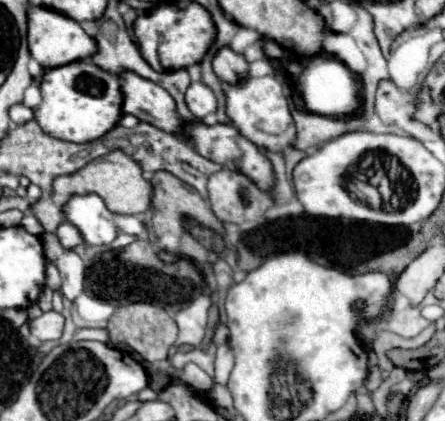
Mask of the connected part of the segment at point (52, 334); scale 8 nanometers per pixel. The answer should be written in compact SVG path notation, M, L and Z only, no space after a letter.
M56 311L42 313L38 319L30 321L30 331L40 341L60 339L62 329L64 329L64 315L62 313L56 313Z

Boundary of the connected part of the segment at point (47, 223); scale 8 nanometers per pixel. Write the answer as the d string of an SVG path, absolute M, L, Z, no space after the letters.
M112 151L104 157L94 159L92 163L88 163L88 167L82 167L78 173L58 177L54 181L52 195L48 199L38 199L30 211L40 219L46 233L54 233L56 227L62 223L62 205L72 195L86 195L86 193L100 195L106 207L112 213L120 213L120 215L146 213L152 201L152 185L142 177L142 167L132 157L124 155L124 151Z

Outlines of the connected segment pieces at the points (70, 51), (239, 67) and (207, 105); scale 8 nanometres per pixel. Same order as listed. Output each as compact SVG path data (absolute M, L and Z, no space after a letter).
M32 7L28 13L28 47L30 55L44 67L62 67L80 59L90 59L92 51L96 51L96 41L84 33L78 21L60 15L58 11L50 11L44 7Z
M230 47L220 49L212 65L214 65L214 73L222 83L236 83L236 79L244 79L244 75L248 75L246 59L234 53Z
M194 78L186 91L188 109L198 117L204 119L208 113L216 111L216 97L210 87L206 87L199 78Z

